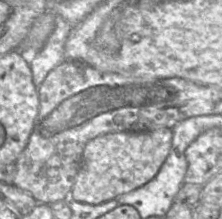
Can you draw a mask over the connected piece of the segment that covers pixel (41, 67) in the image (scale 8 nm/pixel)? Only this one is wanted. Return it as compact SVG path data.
M57 17L56 25L45 45L35 56L29 58L33 82L37 88L43 83L48 73L67 60L65 43L72 26L62 17Z

